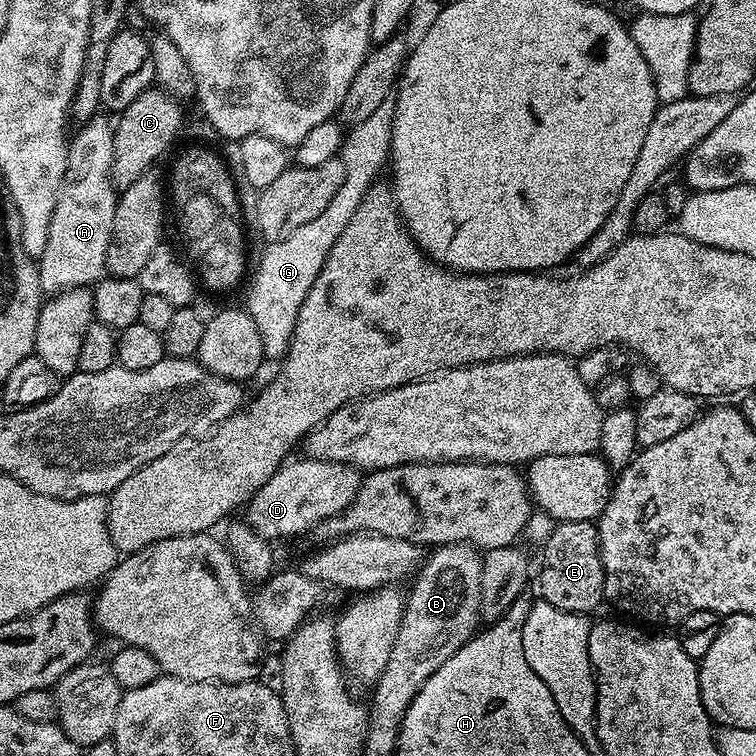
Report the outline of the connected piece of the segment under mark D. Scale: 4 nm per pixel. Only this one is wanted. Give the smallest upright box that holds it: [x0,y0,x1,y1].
[244,456,361,542]

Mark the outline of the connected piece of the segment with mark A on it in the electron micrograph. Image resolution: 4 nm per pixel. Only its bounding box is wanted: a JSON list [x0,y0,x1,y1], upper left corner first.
[38,114,118,294]

